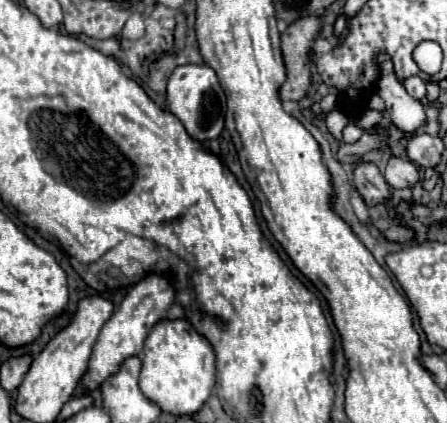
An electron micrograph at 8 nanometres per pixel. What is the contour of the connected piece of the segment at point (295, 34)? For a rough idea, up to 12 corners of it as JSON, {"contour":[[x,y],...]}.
{"contour":[[299,18],[281,32],[287,78],[281,100],[311,84],[309,50],[321,22]]}

